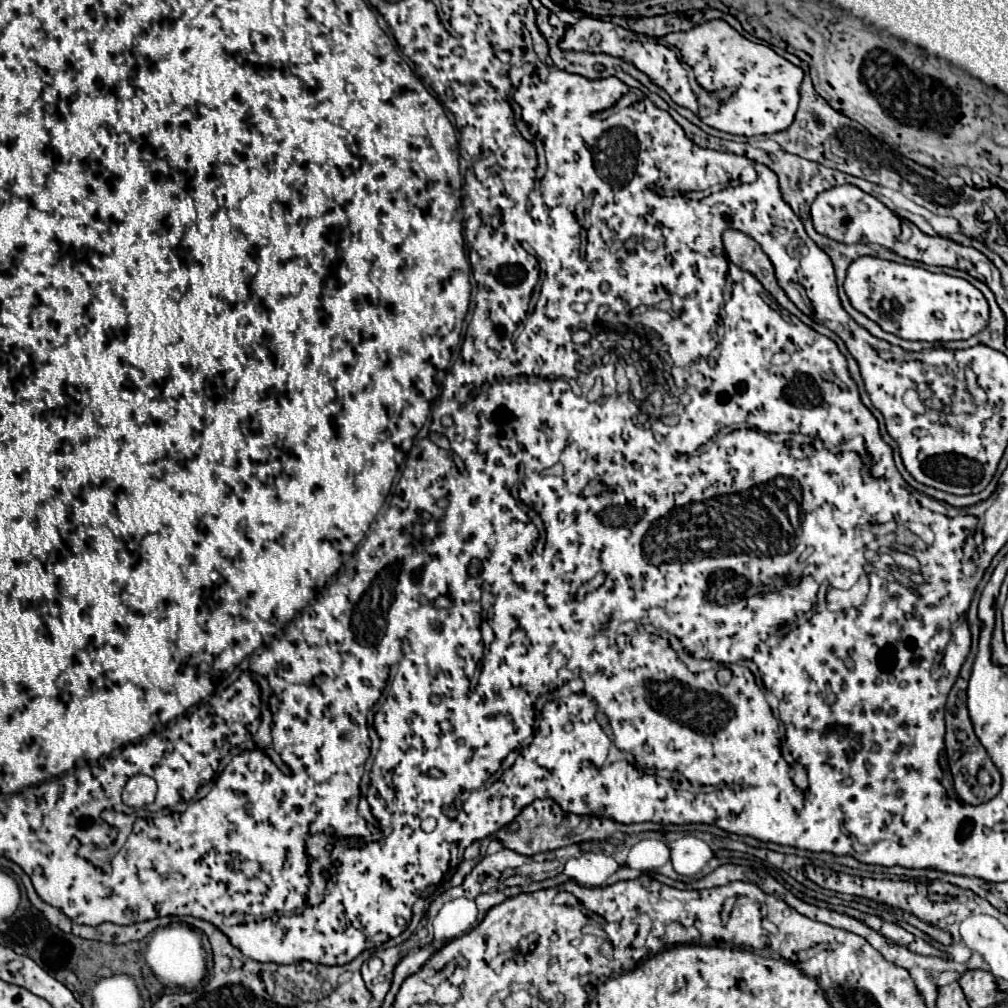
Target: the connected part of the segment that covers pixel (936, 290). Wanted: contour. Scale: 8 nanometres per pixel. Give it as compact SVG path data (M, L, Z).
M876 256L856 258L846 274L844 290L856 310L880 324L882 330L892 332L904 340L928 340L928 342L948 342L948 340L968 340L976 332L982 332L990 318L990 306L984 294L966 282L964 278L954 278L948 274L934 274L918 266L898 264L882 260Z

